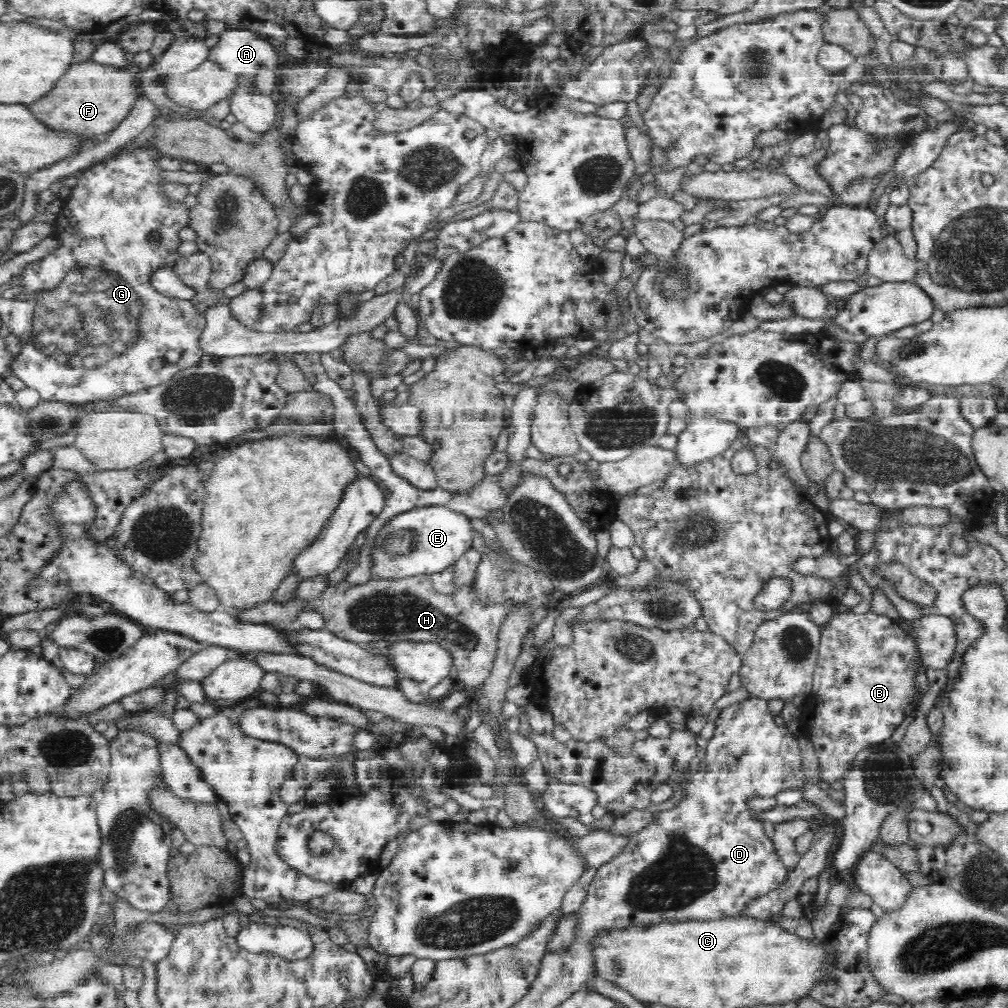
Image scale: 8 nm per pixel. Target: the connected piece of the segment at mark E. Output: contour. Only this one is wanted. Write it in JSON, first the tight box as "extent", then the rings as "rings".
{"extent":[372,506,474,578],"rings":[[[427,506],[419,509],[412,510],[384,526],[380,544],[374,546],[372,554],[372,576],[406,578],[431,575],[442,572],[448,566],[455,566],[472,550],[474,531],[468,516],[452,512],[446,507]]]}

